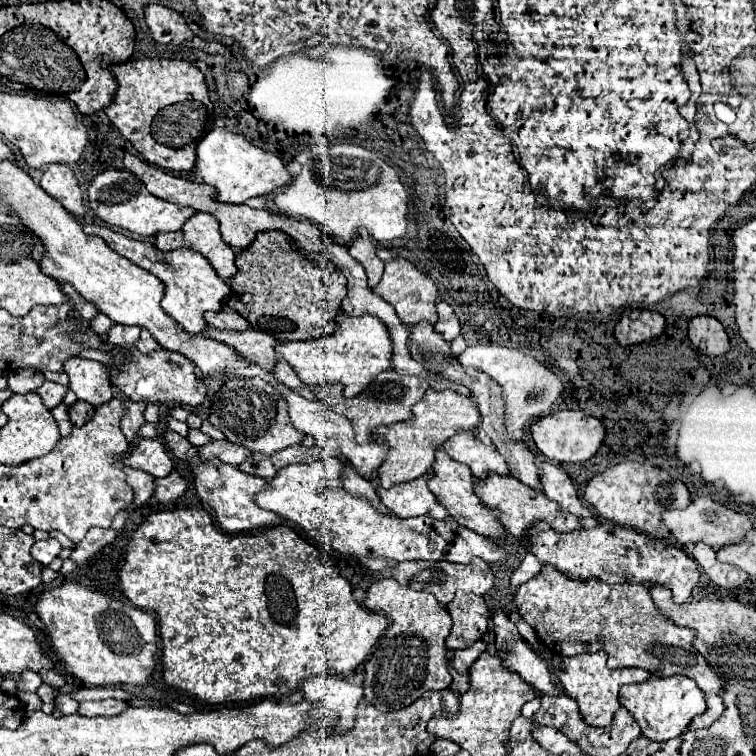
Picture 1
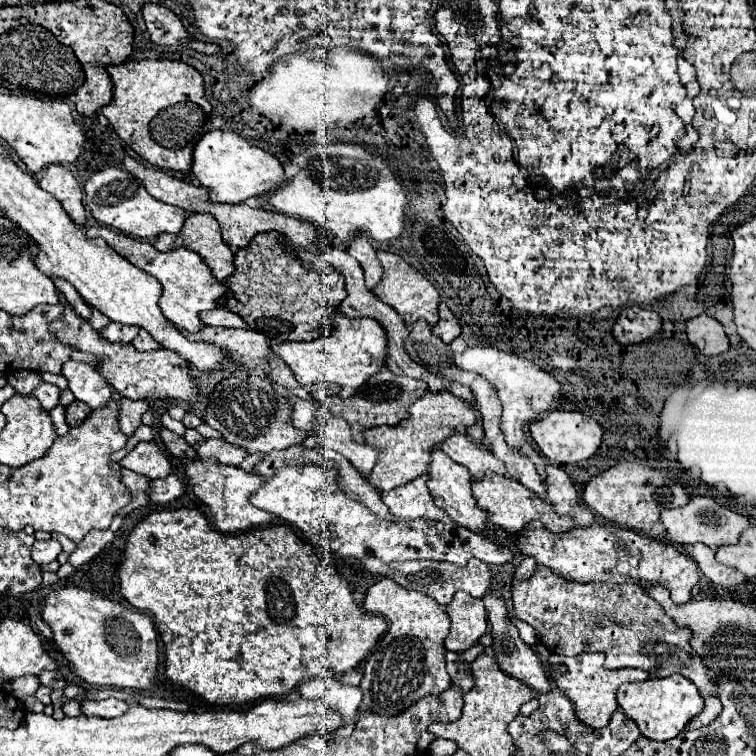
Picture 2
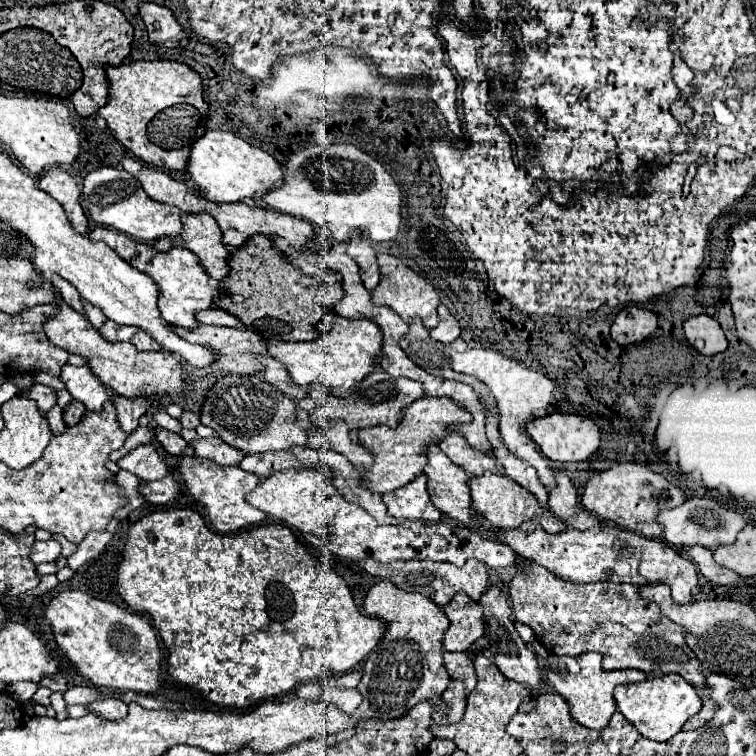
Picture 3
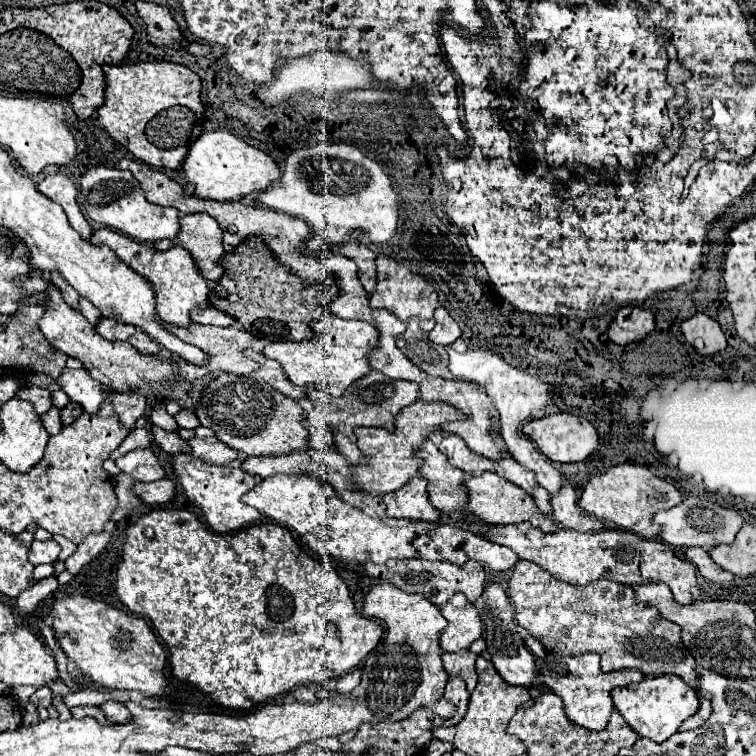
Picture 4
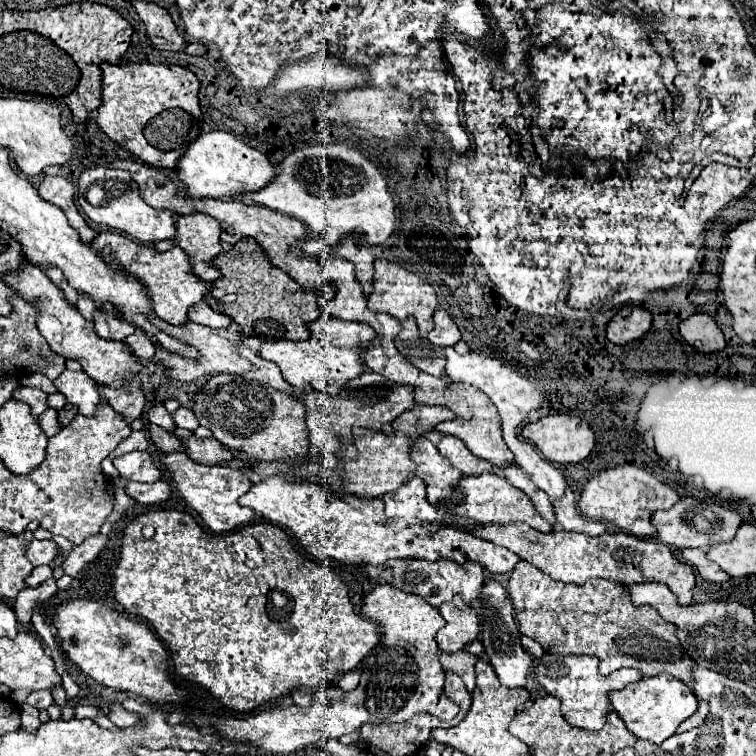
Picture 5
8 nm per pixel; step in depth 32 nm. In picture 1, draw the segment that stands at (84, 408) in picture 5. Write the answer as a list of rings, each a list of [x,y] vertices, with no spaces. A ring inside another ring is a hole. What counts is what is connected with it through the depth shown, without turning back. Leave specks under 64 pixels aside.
[[[72,356],[64,364],[64,372],[70,378],[72,392],[76,392],[80,400],[92,406],[98,406],[112,398],[106,364],[96,362],[96,360],[86,360],[80,356]]]

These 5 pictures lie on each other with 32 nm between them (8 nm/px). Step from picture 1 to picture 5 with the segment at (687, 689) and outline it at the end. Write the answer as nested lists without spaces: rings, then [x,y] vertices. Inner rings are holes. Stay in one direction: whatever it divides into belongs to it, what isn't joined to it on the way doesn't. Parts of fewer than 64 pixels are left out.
[[[668,674],[642,678],[636,684],[628,684],[626,688],[612,692],[610,702],[630,732],[654,744],[662,744],[666,738],[670,738],[680,726],[680,722],[684,722],[698,710],[696,694],[684,682]]]

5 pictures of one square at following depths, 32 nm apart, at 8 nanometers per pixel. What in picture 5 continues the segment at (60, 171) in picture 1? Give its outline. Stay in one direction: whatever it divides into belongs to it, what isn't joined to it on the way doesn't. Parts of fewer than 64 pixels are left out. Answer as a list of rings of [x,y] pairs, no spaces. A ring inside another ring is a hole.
[[[46,176],[42,180],[42,184],[38,186],[38,194],[44,196],[44,200],[60,206],[70,222],[70,226],[80,234],[80,240],[90,244],[92,238],[96,236],[96,232],[86,224],[86,220],[82,218],[82,214],[78,212],[76,204],[74,204],[74,196],[76,196],[76,188],[70,180],[62,178],[62,176]]]

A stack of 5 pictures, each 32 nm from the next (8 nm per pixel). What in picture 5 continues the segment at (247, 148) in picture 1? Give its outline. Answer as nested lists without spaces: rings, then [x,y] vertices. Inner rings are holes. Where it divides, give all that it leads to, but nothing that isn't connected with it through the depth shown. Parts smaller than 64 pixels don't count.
[[[230,132],[200,134],[178,162],[178,176],[186,184],[186,196],[192,198],[232,198],[236,194],[258,192],[276,178],[276,168],[270,158],[256,148],[250,148]]]

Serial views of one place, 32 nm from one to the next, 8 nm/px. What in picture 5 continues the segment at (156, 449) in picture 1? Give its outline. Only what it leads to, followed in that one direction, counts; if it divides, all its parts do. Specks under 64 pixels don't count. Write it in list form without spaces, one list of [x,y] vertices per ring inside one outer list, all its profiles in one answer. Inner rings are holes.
[[[130,452],[120,458],[114,458],[114,466],[118,468],[120,476],[134,480],[134,482],[156,482],[164,476],[162,468],[154,462],[150,452]]]

